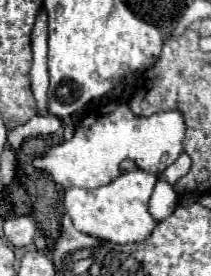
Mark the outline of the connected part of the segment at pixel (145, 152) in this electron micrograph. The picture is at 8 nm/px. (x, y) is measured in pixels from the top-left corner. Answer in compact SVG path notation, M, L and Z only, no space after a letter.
M108 104L100 112L86 116L80 122L80 126L76 128L76 134L74 134L72 140L62 142L58 146L52 146L42 158L34 160L34 166L38 170L48 172L54 178L54 182L60 184L62 188L72 188L72 186L100 188L100 186L104 186L110 180L114 180L114 178L120 176L120 162L126 160L126 158L134 160L140 170L160 174L164 168L172 164L182 154L184 130L186 130L184 118L176 110L154 114L154 116L148 116L148 118L140 118L140 116L134 116L126 104Z

